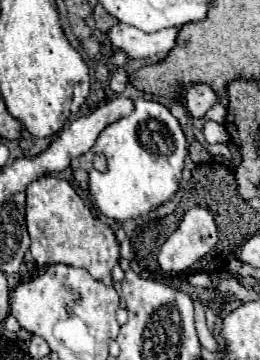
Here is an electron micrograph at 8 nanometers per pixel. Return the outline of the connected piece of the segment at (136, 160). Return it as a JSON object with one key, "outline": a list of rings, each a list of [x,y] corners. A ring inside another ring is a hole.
{"outline":[[[138,98],[134,112],[106,126],[92,150],[72,160],[72,168],[88,172],[88,190],[96,202],[96,208],[104,216],[124,222],[156,210],[178,192],[186,154],[188,142],[170,110],[158,102]],[[98,152],[102,152],[108,160],[106,174],[92,168],[92,158]]]}

